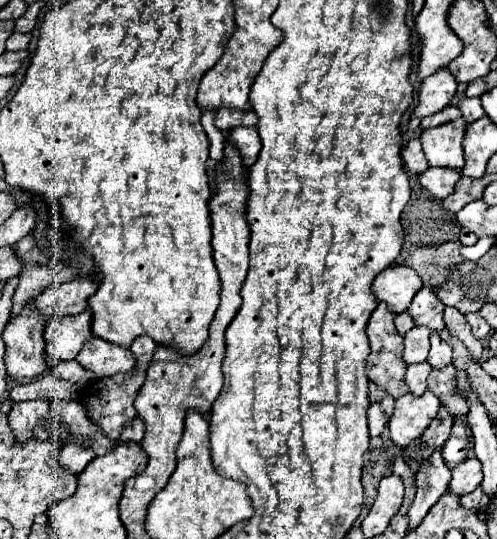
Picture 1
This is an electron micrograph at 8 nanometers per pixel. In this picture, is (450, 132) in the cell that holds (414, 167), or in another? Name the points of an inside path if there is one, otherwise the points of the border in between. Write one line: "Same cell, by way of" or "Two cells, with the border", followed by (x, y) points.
Two cells, with the border (420, 139), (424, 154), (426, 155), (426, 158), (429, 162), (429, 167)

